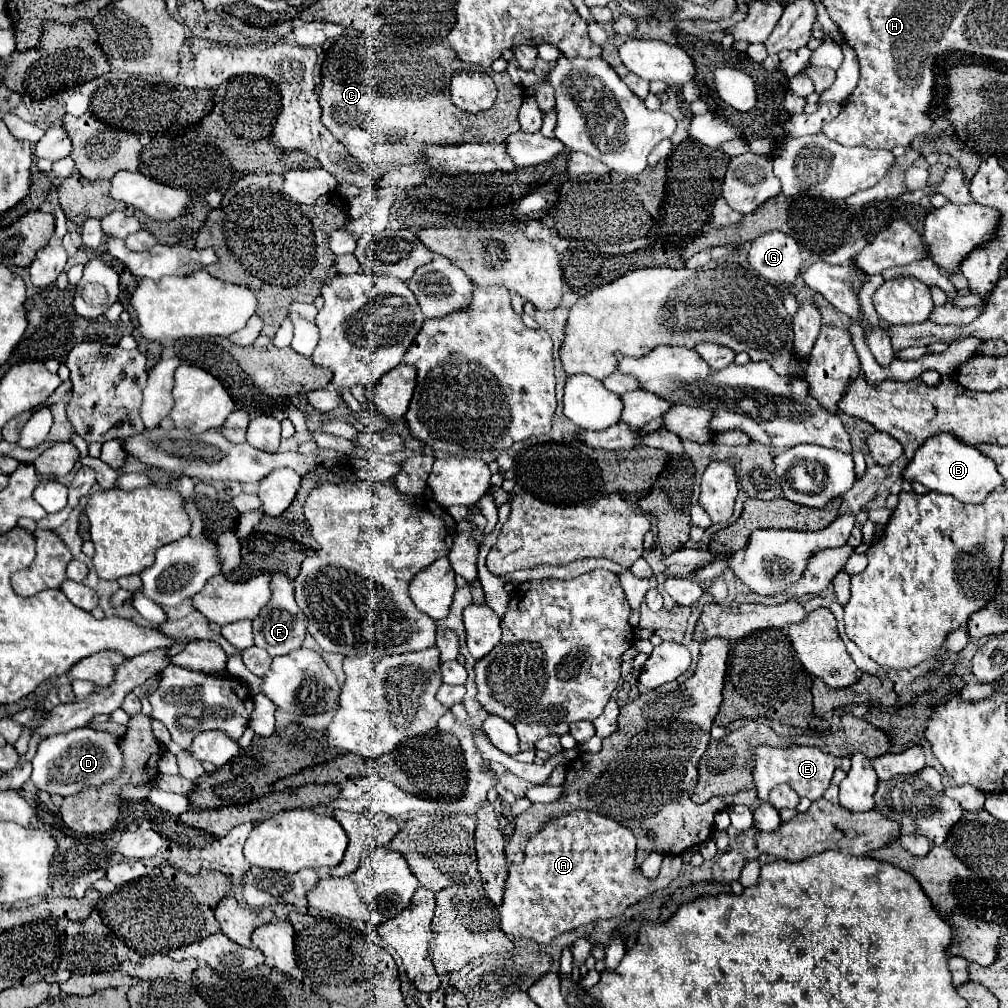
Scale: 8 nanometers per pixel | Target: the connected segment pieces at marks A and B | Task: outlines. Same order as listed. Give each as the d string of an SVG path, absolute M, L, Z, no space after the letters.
M575 811L549 819L545 827L529 839L525 847L525 859L509 865L499 919L501 931L509 937L525 937L537 943L549 943L555 939L555 933L561 935L581 925L621 915L629 905L659 889L665 889L679 875L681 867L681 855L665 855L659 875L655 879L647 879L635 863L635 837L627 827L591 811Z
M947 433L929 437L925 445L905 465L901 475L905 481L919 481L927 489L949 493L963 503L981 503L985 501L985 495L989 495L993 489L1003 485L1003 479L997 473L995 463L989 457L979 453L977 447L967 447L965 443L961 443L959 439Z

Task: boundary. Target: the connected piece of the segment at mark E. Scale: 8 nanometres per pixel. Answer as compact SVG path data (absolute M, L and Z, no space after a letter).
M759 745L753 755L751 771L753 771L753 779L759 791L761 803L768 802L769 791L781 783L787 783L789 787L793 787L799 793L799 797L807 797L815 801L815 799L821 799L825 789L831 785L831 779L835 773L835 757L823 753L817 747L789 745L789 749L779 749L771 745Z

